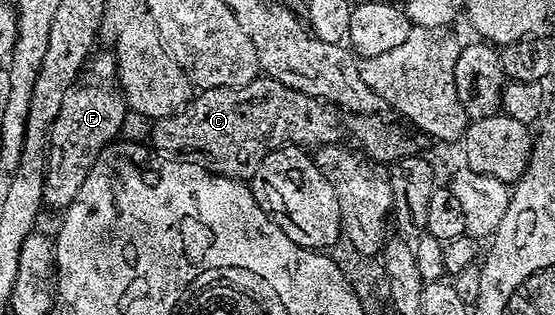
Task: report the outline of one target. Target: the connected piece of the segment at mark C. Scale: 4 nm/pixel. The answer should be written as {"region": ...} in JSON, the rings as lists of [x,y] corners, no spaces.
{"region":[[[262,74],[259,75],[257,80],[248,82],[244,86],[236,86],[235,88],[207,88],[199,91],[197,95],[191,99],[190,103],[185,104],[179,112],[174,112],[171,116],[165,116],[164,118],[153,121],[152,127],[154,127],[154,129],[150,132],[151,141],[149,140],[149,143],[152,145],[155,152],[164,156],[170,156],[173,160],[192,162],[196,166],[200,166],[204,170],[208,170],[217,176],[249,182],[253,180],[256,170],[260,170],[260,162],[264,162],[264,158],[267,154],[276,151],[277,148],[285,148],[287,146],[301,146],[306,150],[314,150],[318,148],[319,145],[342,144],[345,142],[347,145],[360,150],[362,156],[364,156],[367,160],[373,163],[382,163],[387,165],[393,164],[394,161],[399,160],[401,156],[413,156],[419,151],[417,142],[414,141],[413,138],[401,128],[401,126],[403,127],[401,123],[398,123],[399,125],[389,124],[388,121],[382,119],[386,118],[383,118],[381,115],[365,116],[359,112],[347,112],[339,107],[339,105],[330,103],[329,100],[324,100],[320,96],[309,96],[308,94],[301,92],[298,88],[292,88],[290,85],[285,84],[283,80]]]}

